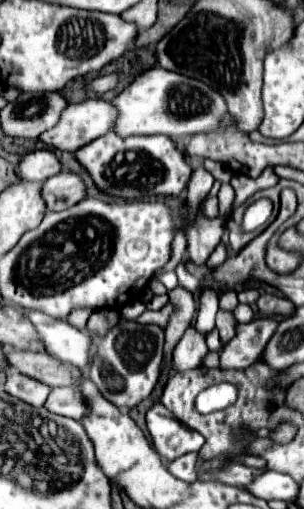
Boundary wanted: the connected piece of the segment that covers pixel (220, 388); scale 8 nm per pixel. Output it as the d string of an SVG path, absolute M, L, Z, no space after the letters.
M218 383L208 389L204 389L196 397L196 409L202 415L214 413L214 411L224 411L226 407L234 405L238 399L238 387L232 383Z

